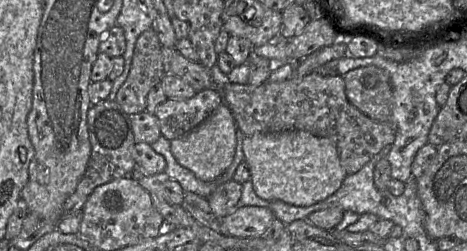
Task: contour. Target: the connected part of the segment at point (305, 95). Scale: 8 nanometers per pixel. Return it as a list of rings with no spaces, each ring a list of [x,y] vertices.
[[[313,71],[303,77],[280,82],[266,81],[259,86],[229,82],[219,92],[222,103],[228,106],[237,128],[245,136],[259,132],[305,130],[329,138],[334,142],[341,165],[348,175],[361,170],[383,147],[392,145],[396,138],[396,127],[391,120],[373,120],[349,102],[341,75],[324,76]]]

